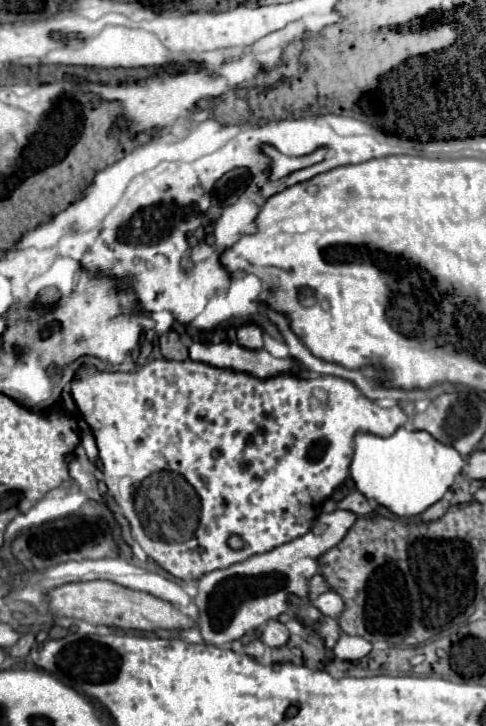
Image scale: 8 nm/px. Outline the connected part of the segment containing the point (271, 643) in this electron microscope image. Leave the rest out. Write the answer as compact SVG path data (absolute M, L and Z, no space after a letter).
M268 621L260 639L262 639L264 645L268 645L272 649L278 649L278 647L284 647L288 643L290 633L280 621Z

